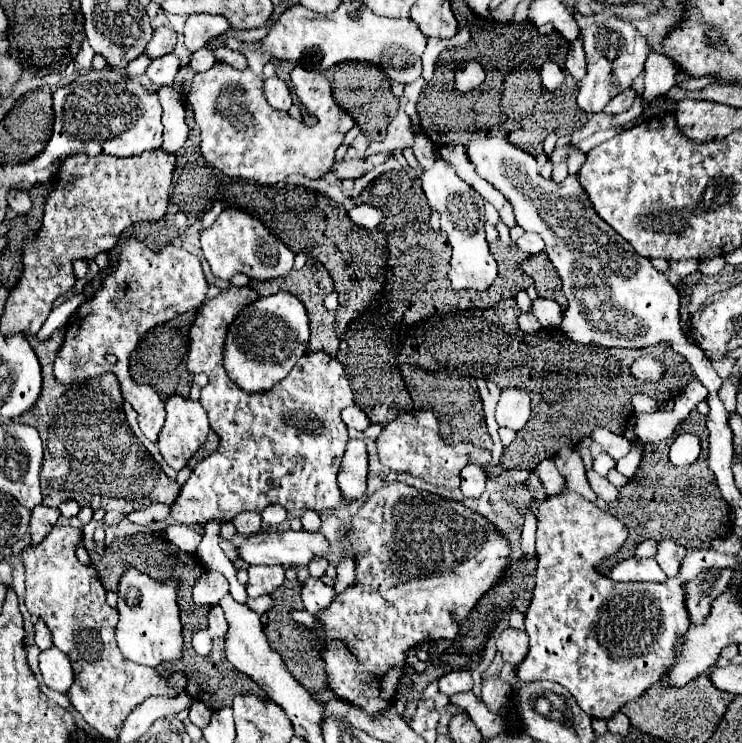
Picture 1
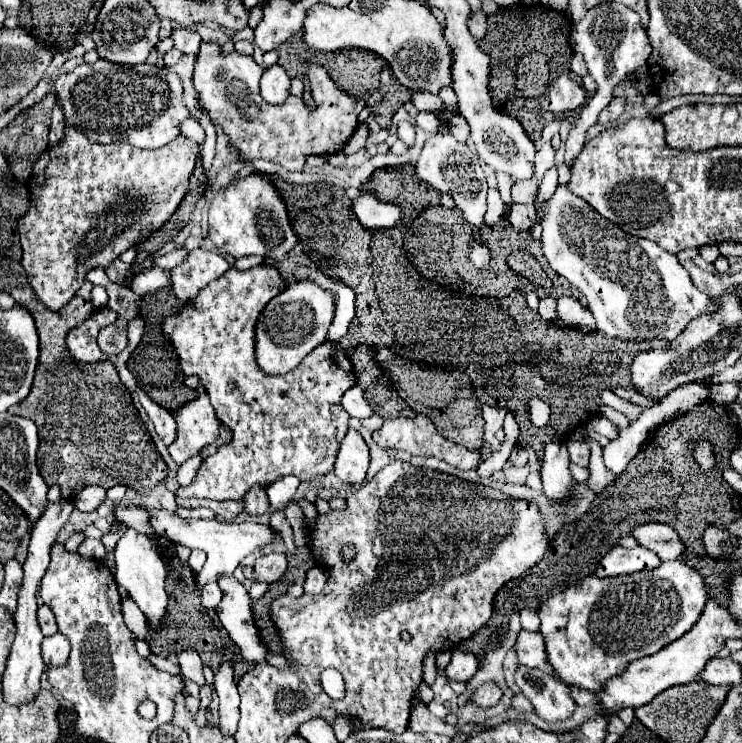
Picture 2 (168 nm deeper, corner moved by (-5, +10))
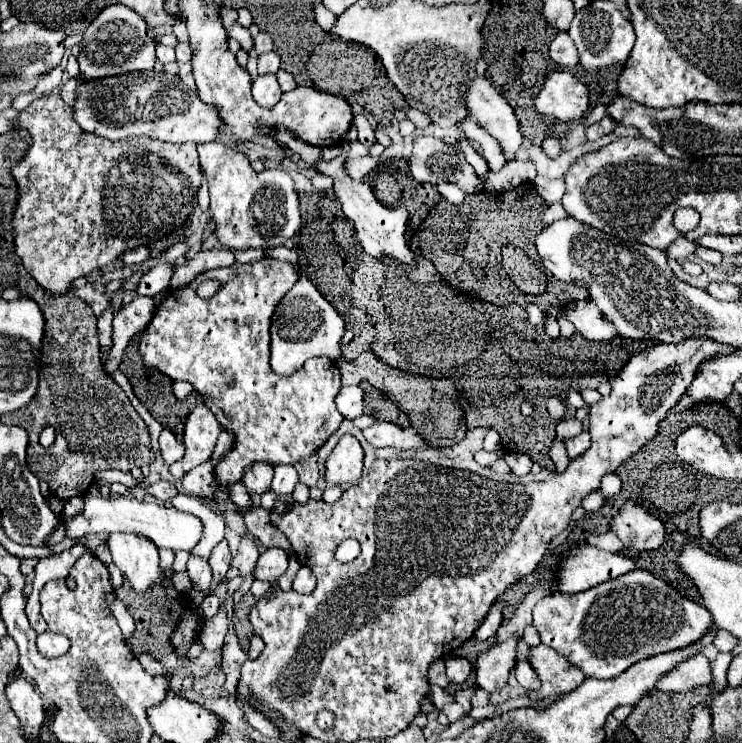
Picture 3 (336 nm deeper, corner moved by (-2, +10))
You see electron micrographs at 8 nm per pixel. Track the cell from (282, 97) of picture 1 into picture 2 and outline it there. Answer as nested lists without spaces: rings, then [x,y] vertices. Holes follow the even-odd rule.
[[[282,66],[266,68],[260,80],[260,94],[270,104],[282,104],[290,96],[290,76]]]

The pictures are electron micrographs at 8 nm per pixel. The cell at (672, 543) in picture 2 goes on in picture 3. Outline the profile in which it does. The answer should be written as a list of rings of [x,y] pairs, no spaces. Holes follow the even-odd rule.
[[[625,502],[621,510],[611,518],[611,530],[625,544],[625,552],[651,552],[663,546],[665,528],[663,524],[643,510],[637,502]]]

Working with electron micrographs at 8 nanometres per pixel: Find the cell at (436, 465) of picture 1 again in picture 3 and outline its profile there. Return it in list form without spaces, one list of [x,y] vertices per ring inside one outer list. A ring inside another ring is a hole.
[[[375,422],[373,426],[363,430],[363,436],[367,438],[367,442],[375,448],[383,448],[383,446],[391,446],[391,448],[425,448],[423,438],[419,438],[415,434],[413,428],[405,428],[401,430],[399,426],[393,426],[391,422]]]

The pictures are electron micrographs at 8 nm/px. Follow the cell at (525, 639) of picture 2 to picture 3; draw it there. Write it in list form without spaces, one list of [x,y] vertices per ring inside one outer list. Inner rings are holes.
[[[539,644],[531,648],[527,658],[541,680],[539,696],[543,698],[563,696],[565,692],[575,690],[585,680],[585,674],[577,666],[567,662],[559,652],[549,646]]]

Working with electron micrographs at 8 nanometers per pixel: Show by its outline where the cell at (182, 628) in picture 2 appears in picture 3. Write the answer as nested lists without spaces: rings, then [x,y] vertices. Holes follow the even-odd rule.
[[[125,582],[125,584],[121,586],[121,590],[117,590],[115,594],[117,594],[117,598],[127,606],[127,610],[131,612],[131,616],[135,618],[135,632],[133,632],[133,636],[131,636],[131,640],[129,640],[131,652],[133,652],[135,656],[139,656],[141,652],[147,652],[147,654],[151,654],[151,656],[157,658],[157,660],[161,660],[161,658],[165,658],[167,654],[171,654],[171,652],[173,652],[171,634],[173,634],[173,630],[175,630],[175,626],[177,626],[183,610],[189,608],[187,598],[183,596],[181,602],[169,600],[169,598],[165,598],[165,592],[161,590],[161,586],[153,586],[151,592],[137,594],[137,592],[129,586],[129,582]]]

